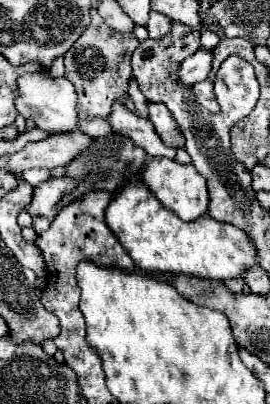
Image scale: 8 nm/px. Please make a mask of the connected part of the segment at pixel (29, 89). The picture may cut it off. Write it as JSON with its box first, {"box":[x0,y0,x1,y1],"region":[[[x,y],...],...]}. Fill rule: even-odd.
{"box":[16,73,78,135],"region":[[[28,73],[28,75],[18,79],[16,109],[26,121],[32,121],[38,129],[46,131],[48,135],[70,133],[78,125],[78,105],[76,105],[78,99],[76,97],[78,97],[78,93],[66,77],[52,79],[50,75]]]}

